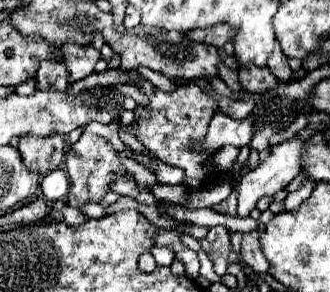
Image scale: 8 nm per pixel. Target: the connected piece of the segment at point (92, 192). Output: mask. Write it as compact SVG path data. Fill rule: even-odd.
M82 133L78 143L70 147L66 157L66 173L70 179L70 193L66 197L66 203L78 209L82 209L86 203L92 203L92 201L100 203L102 197L112 191L112 185L118 179L132 179L132 175L120 163L112 143L100 135L90 135L90 133Z

